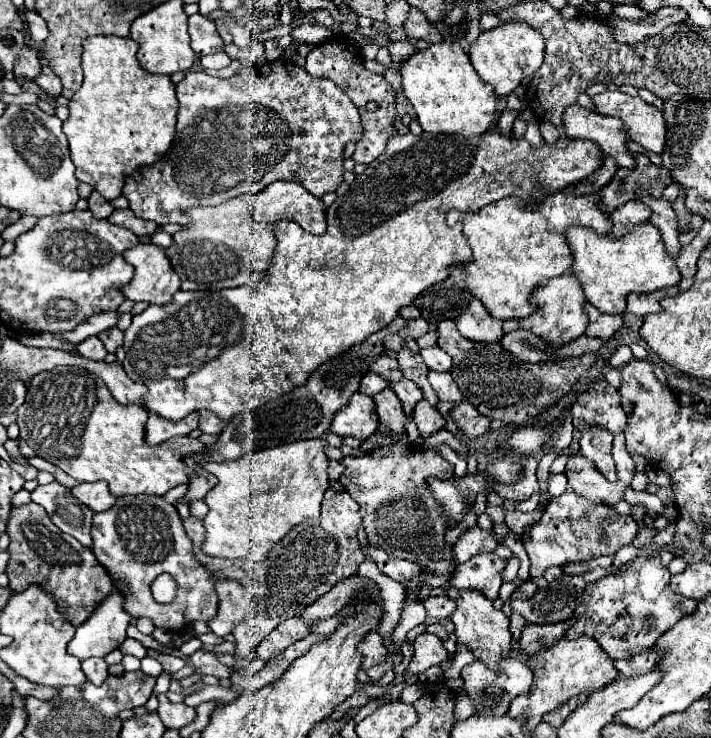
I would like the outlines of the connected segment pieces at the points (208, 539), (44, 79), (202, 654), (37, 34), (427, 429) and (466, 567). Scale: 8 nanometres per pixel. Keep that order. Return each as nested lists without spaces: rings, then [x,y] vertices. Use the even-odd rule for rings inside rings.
[[[307,439],[255,451],[239,461],[203,463],[203,469],[219,479],[205,495],[209,513],[203,519],[203,553],[225,559],[249,557],[251,561],[265,561],[267,553],[295,525],[309,517],[319,517],[323,493],[329,487],[329,459],[323,453],[325,445],[325,439]]]
[[[41,53],[41,61],[43,61],[45,65],[41,67],[39,77],[35,77],[35,83],[49,95],[49,99],[57,99],[57,97],[61,95],[61,89],[63,89],[63,87],[61,87],[61,81],[59,81],[59,77],[51,71],[51,67],[47,65],[43,53]]]
[[[199,649],[197,653],[193,653],[193,655],[189,657],[189,663],[195,667],[195,673],[197,673],[197,675],[213,675],[213,677],[217,677],[217,679],[227,679],[227,677],[231,677],[229,667],[221,665],[219,659],[217,659],[211,651]]]
[[[25,9],[25,25],[27,25],[29,37],[31,37],[37,45],[41,45],[41,43],[47,39],[47,35],[49,35],[47,23],[45,23],[45,21],[35,13],[35,11]]]
[[[423,399],[415,405],[413,419],[415,419],[417,427],[419,427],[421,437],[429,437],[429,435],[433,435],[433,433],[437,433],[439,429],[445,427],[445,419],[441,417],[441,413]]]
[[[479,553],[471,561],[457,567],[449,585],[455,589],[477,589],[493,601],[499,597],[501,571],[505,565],[507,561],[495,553]]]

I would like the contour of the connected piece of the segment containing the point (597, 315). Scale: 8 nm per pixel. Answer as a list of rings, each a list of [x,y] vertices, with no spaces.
[[[589,303],[585,305],[585,313],[589,317],[589,325],[587,325],[587,331],[585,331],[587,337],[597,337],[597,339],[607,341],[623,325],[621,315],[601,313],[597,307],[591,307]]]

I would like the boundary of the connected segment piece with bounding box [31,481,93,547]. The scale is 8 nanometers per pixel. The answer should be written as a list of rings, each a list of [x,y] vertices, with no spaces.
[[[57,481],[49,485],[39,485],[33,493],[31,499],[39,503],[51,521],[63,531],[73,535],[81,545],[91,547],[91,517],[93,511],[87,509],[81,501],[75,501],[71,491]]]

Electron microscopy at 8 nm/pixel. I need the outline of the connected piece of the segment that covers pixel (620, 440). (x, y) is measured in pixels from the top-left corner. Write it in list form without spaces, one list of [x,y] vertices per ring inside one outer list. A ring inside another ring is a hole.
[[[615,433],[615,441],[613,441],[613,459],[615,459],[615,469],[617,469],[617,477],[629,487],[633,473],[635,473],[635,465],[631,455],[625,449],[625,437],[623,433]]]

